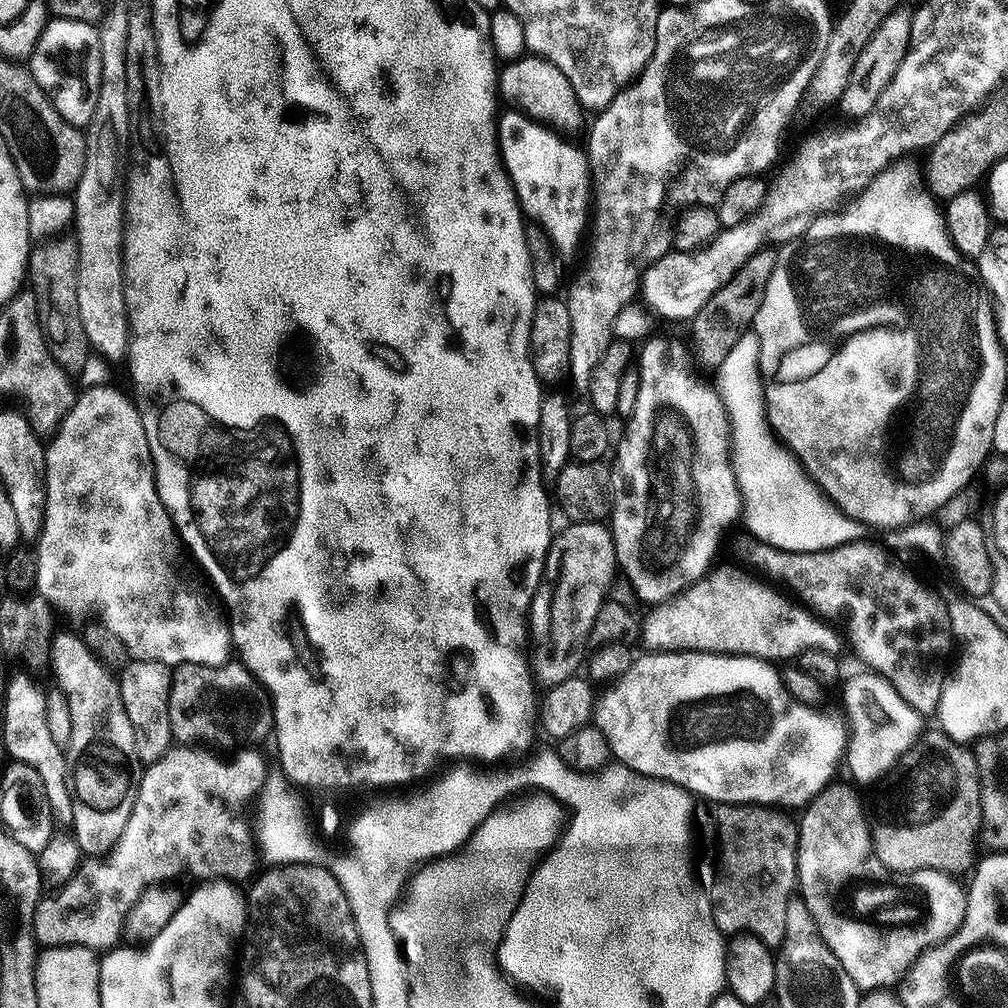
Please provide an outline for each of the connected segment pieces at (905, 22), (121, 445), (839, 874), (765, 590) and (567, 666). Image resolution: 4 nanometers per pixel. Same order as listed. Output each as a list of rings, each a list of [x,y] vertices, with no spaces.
[[[901,6],[894,9],[886,19],[880,23],[878,30],[866,42],[862,54],[858,54],[858,62],[854,62],[854,70],[850,70],[850,82],[846,82],[846,90],[842,90],[838,101],[838,109],[849,121],[855,122],[861,116],[870,114],[878,102],[878,98],[886,90],[886,86],[894,78],[898,66],[908,51],[908,39],[912,29],[914,12],[910,7]]]
[[[101,386],[93,388],[84,388],[83,391],[77,395],[76,400],[72,403],[72,409],[66,413],[64,419],[60,421],[60,427],[55,429],[52,441],[47,441],[44,450],[44,522],[40,526],[40,538],[38,541],[38,547],[40,549],[35,549],[34,555],[36,558],[36,586],[35,591],[39,595],[43,596],[49,604],[52,605],[53,609],[65,612],[68,616],[92,616],[97,612],[100,615],[101,620],[104,622],[105,626],[109,629],[107,630],[111,635],[118,637],[121,642],[126,646],[129,657],[135,658],[137,660],[153,660],[154,662],[162,662],[169,666],[175,666],[178,664],[201,664],[204,668],[217,668],[223,664],[229,663],[230,657],[228,655],[233,655],[234,649],[232,646],[232,630],[229,621],[226,619],[225,613],[222,611],[221,605],[218,603],[217,597],[213,595],[210,591],[209,585],[205,583],[203,579],[195,571],[194,573],[188,569],[189,561],[186,559],[185,549],[182,547],[182,541],[176,534],[176,528],[172,524],[172,519],[170,514],[166,510],[166,506],[162,502],[162,498],[158,494],[156,489],[156,471],[152,465],[152,455],[150,454],[150,446],[146,442],[146,430],[142,426],[142,418],[140,417],[140,409],[136,407],[135,403],[131,399],[128,400],[120,392],[115,392],[111,386]]]
[[[833,782],[824,788],[812,800],[809,800],[803,809],[804,817],[798,820],[798,831],[796,833],[796,882],[798,885],[799,899],[804,901],[806,910],[818,934],[824,939],[825,946],[838,958],[840,969],[848,975],[856,987],[861,990],[888,990],[899,985],[904,977],[908,975],[912,963],[918,959],[927,948],[935,948],[943,940],[949,940],[956,933],[966,914],[968,898],[959,879],[953,878],[947,872],[935,872],[934,870],[918,870],[917,872],[890,872],[886,865],[876,857],[872,850],[872,833],[869,821],[860,813],[860,804],[856,796],[844,784]]]
[[[713,567],[701,580],[694,581],[689,588],[683,588],[677,596],[655,605],[649,611],[652,613],[642,620],[642,640],[644,636],[645,649],[654,652],[719,652],[737,656],[756,656],[759,660],[769,662],[784,660],[787,656],[799,657],[807,648],[839,653],[842,636],[839,631],[836,633],[832,629],[835,627],[831,623],[825,622],[799,603],[791,604],[779,587],[768,582],[763,584],[759,575],[748,572],[743,572],[740,568]]]
[[[572,522],[560,533],[551,537],[548,556],[542,561],[540,582],[532,594],[532,606],[528,609],[526,621],[530,633],[530,667],[532,675],[541,689],[547,690],[566,682],[566,678],[577,675],[586,660],[584,647],[589,647],[594,617],[609,599],[613,591],[612,579],[618,576],[616,547],[612,533],[600,522]]]

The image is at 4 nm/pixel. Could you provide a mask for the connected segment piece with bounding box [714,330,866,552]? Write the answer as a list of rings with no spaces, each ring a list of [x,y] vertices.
[[[748,330],[737,335],[736,343],[731,345],[726,358],[720,363],[715,373],[714,387],[720,393],[720,400],[728,415],[732,434],[732,469],[736,475],[735,482],[740,487],[742,516],[748,519],[748,528],[753,537],[774,538],[775,541],[790,551],[826,551],[844,543],[852,543],[865,535],[865,525],[852,520],[840,511],[815,484],[812,483],[803,467],[798,466],[796,458],[780,443],[770,431],[764,407],[764,389],[760,381],[760,344],[755,331]]]

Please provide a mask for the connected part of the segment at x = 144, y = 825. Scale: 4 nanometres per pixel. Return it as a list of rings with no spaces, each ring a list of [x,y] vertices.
[[[204,746],[169,748],[165,756],[141,771],[140,782],[136,786],[134,810],[130,810],[130,818],[126,822],[126,830],[122,830],[122,838],[118,838],[115,846],[108,849],[106,858],[93,859],[89,863],[92,865],[83,869],[86,877],[128,878],[128,882],[144,882],[147,888],[172,882],[175,876],[180,876],[183,872],[188,876],[197,876],[200,879],[197,881],[200,882],[247,881],[257,871],[256,860],[258,861],[258,843],[249,812],[260,795],[264,779],[270,775],[270,768],[264,761],[263,754],[254,749],[252,746],[245,747],[235,753],[237,756],[233,760],[223,760],[222,757],[207,752],[212,750]]]

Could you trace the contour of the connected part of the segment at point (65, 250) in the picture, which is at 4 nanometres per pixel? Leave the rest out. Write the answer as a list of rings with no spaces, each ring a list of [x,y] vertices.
[[[57,234],[51,238],[41,239],[37,244],[40,245],[37,248],[35,245],[28,253],[27,275],[30,277],[30,290],[36,295],[36,314],[40,331],[44,333],[44,341],[48,344],[50,354],[64,367],[64,371],[69,374],[79,374],[90,355],[86,330],[82,330],[82,318],[78,318],[78,278],[76,275],[80,249],[77,248],[75,235],[72,234]]]

